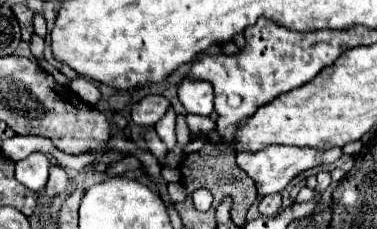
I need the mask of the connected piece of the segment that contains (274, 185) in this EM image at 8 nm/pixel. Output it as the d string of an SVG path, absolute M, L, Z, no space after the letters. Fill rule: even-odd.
M268 146L260 152L238 152L236 154L236 162L238 166L254 180L258 196L266 196L266 194L274 194L274 192L282 192L292 178L296 178L298 174L302 174L304 170L322 166L322 164L332 164L342 156L342 148L330 148L324 152L312 150L312 148L298 148L298 146Z

